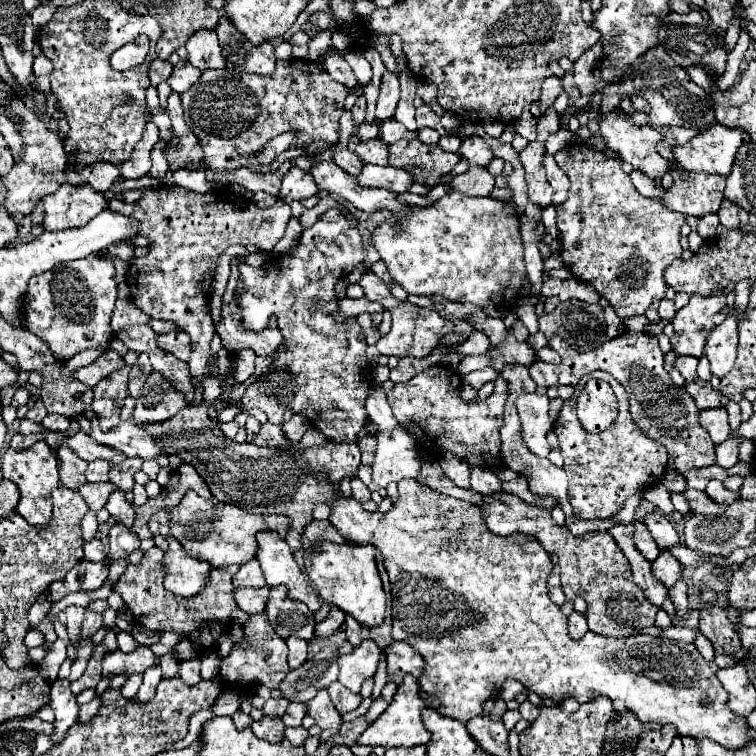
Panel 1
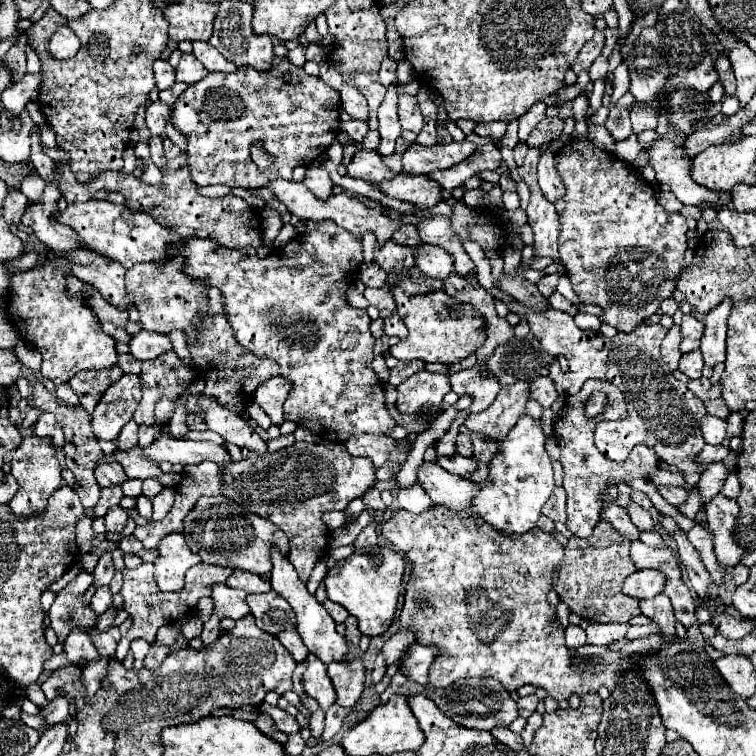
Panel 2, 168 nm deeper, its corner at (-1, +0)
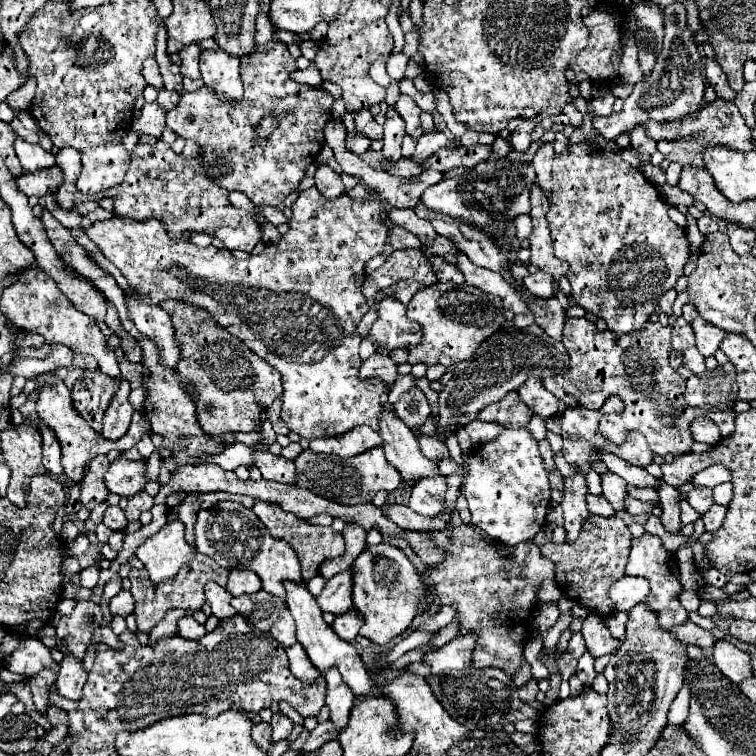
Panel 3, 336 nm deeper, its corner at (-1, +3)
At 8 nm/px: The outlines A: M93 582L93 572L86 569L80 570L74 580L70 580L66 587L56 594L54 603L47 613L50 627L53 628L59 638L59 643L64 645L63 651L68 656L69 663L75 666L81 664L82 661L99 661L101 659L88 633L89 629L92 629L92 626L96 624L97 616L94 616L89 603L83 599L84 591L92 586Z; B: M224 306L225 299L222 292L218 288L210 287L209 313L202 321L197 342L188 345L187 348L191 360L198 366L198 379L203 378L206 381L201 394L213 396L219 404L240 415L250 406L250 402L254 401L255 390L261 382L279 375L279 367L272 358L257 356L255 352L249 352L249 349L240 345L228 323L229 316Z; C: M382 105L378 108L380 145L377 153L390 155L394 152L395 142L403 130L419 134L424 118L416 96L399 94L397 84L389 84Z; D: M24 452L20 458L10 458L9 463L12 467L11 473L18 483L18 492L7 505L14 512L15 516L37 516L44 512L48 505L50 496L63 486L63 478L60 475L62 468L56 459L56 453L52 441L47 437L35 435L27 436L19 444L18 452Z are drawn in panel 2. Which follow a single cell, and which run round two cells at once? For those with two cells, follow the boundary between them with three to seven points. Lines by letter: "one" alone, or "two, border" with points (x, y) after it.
A: two, border (87, 631), (80, 625), (72, 627), (66, 634), (63, 643)
B: one
C: two, border (399, 94), (396, 112), (403, 129)
D: one

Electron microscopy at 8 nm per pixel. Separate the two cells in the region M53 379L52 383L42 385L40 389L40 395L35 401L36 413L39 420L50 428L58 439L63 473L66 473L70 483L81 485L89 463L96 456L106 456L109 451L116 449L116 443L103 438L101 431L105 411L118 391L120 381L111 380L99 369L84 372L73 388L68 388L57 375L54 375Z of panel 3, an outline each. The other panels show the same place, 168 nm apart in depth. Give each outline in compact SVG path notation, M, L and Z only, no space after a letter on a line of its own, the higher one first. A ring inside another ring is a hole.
M95 369L84 372L82 378L71 388L71 400L75 412L97 433L102 431L105 411L119 385L119 380L111 380L102 371Z
M54 375L54 380L48 385L42 385L40 395L36 399L36 413L39 420L54 432L58 439L59 450L61 452L61 465L63 473L74 485L81 485L85 478L86 469L89 468L89 463L96 456L106 456L109 451L116 449L116 443L103 438L101 433L94 431L90 425L87 425L86 420L75 412L73 402L71 400L71 388L68 388L62 378Z

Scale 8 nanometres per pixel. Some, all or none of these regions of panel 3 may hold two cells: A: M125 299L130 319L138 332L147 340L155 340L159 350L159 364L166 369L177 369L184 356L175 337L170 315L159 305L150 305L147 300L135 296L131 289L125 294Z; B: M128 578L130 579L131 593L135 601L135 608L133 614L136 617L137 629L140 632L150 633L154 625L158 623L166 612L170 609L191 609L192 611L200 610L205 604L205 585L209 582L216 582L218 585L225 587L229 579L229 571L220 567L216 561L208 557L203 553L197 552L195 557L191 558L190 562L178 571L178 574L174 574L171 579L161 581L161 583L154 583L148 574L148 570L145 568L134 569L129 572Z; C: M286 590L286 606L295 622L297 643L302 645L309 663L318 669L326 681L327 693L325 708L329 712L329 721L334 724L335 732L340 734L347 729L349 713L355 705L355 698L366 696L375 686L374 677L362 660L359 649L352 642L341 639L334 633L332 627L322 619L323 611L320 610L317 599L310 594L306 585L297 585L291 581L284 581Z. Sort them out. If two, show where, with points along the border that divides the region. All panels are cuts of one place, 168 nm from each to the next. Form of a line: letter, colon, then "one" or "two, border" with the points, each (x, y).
A: one
B: one
C: two, border (322, 674), (333, 667), (355, 697)

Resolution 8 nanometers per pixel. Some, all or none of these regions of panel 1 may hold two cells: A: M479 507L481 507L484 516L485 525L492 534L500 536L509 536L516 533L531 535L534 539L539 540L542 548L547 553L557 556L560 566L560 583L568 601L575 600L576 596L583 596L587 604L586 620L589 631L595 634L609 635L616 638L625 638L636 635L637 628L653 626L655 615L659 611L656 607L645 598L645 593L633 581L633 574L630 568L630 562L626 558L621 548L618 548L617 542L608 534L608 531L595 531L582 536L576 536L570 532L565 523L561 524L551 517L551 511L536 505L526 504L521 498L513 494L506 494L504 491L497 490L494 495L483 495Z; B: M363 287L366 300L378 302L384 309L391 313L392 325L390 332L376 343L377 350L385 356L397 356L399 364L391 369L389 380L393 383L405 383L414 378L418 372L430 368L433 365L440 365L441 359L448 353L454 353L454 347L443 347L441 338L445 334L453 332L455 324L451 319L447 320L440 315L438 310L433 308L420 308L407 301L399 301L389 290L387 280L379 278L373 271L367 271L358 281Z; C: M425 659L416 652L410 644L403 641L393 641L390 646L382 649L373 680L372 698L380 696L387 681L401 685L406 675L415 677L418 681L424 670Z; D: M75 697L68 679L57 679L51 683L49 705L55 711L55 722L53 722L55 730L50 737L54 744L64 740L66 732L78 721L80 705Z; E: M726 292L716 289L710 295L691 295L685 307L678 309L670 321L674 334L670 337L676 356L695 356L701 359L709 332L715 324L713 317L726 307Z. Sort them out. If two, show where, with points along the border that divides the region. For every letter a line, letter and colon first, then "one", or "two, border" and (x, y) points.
A: one
B: two, border (442, 346), (437, 347), (430, 354), (423, 357), (403, 356), (399, 358)
C: two, border (385, 648), (386, 664), (388, 680)
D: one
E: one

